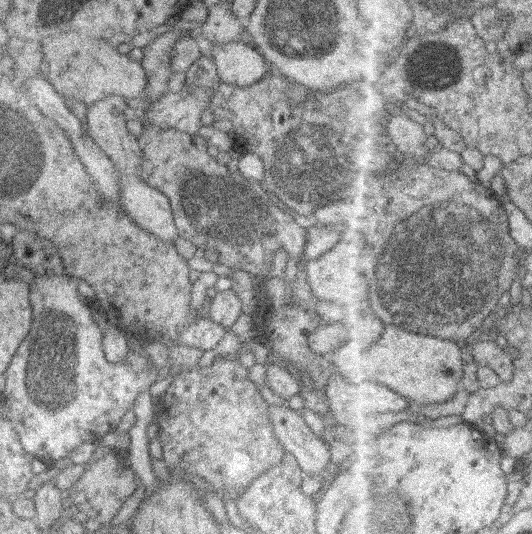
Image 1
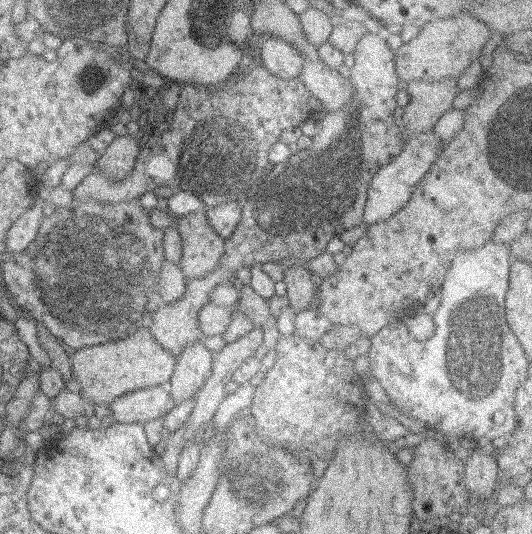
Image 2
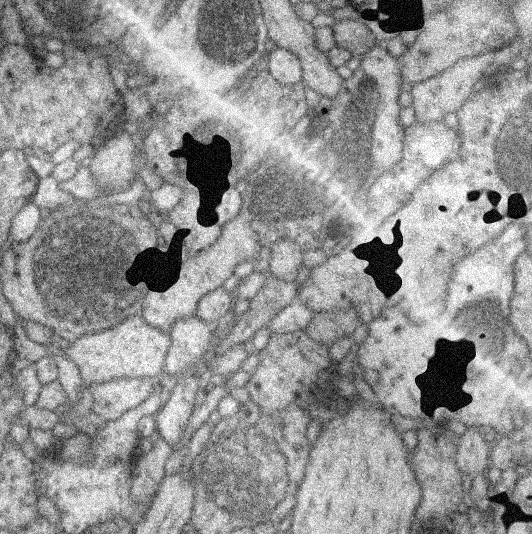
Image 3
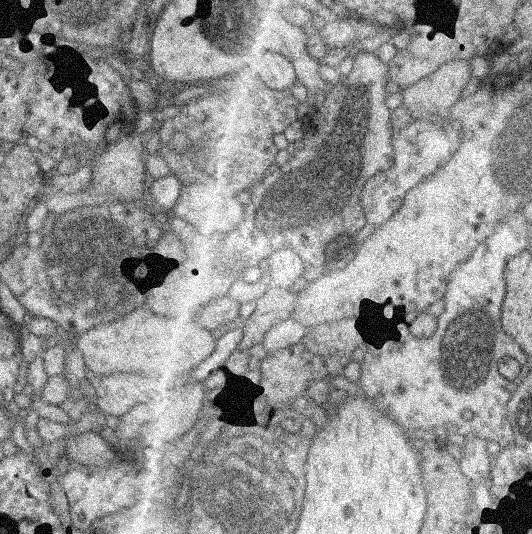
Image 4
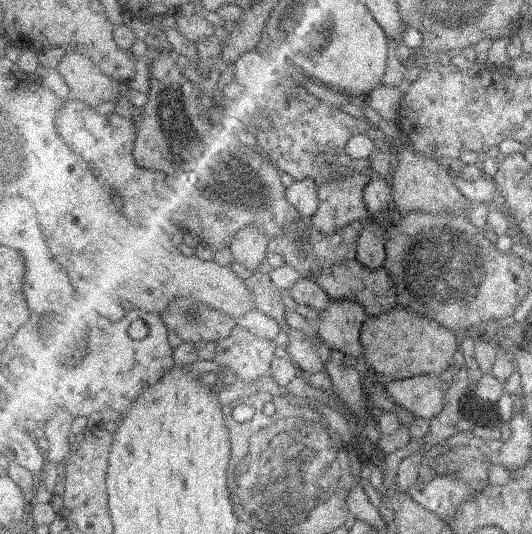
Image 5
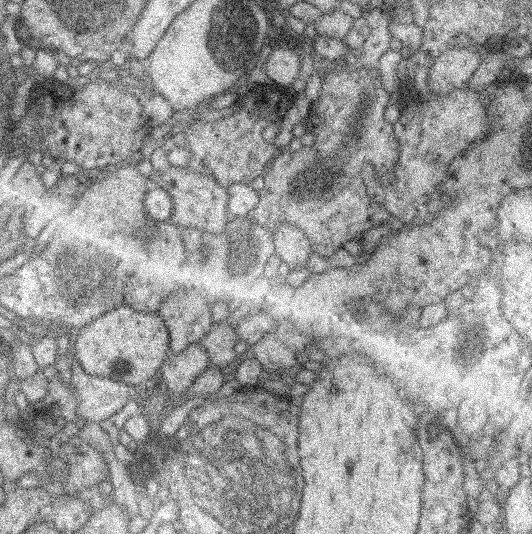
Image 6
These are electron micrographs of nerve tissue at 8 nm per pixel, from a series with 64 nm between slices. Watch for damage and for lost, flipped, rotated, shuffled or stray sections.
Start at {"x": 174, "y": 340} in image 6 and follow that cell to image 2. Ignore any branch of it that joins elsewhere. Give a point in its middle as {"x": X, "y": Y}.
{"x": 190, "y": 370}

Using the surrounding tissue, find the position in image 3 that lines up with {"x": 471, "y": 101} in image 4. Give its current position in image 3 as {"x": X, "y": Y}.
{"x": 478, "y": 97}

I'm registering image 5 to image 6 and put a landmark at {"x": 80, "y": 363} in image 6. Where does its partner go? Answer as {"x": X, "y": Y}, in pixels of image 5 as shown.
{"x": 448, "y": 361}

